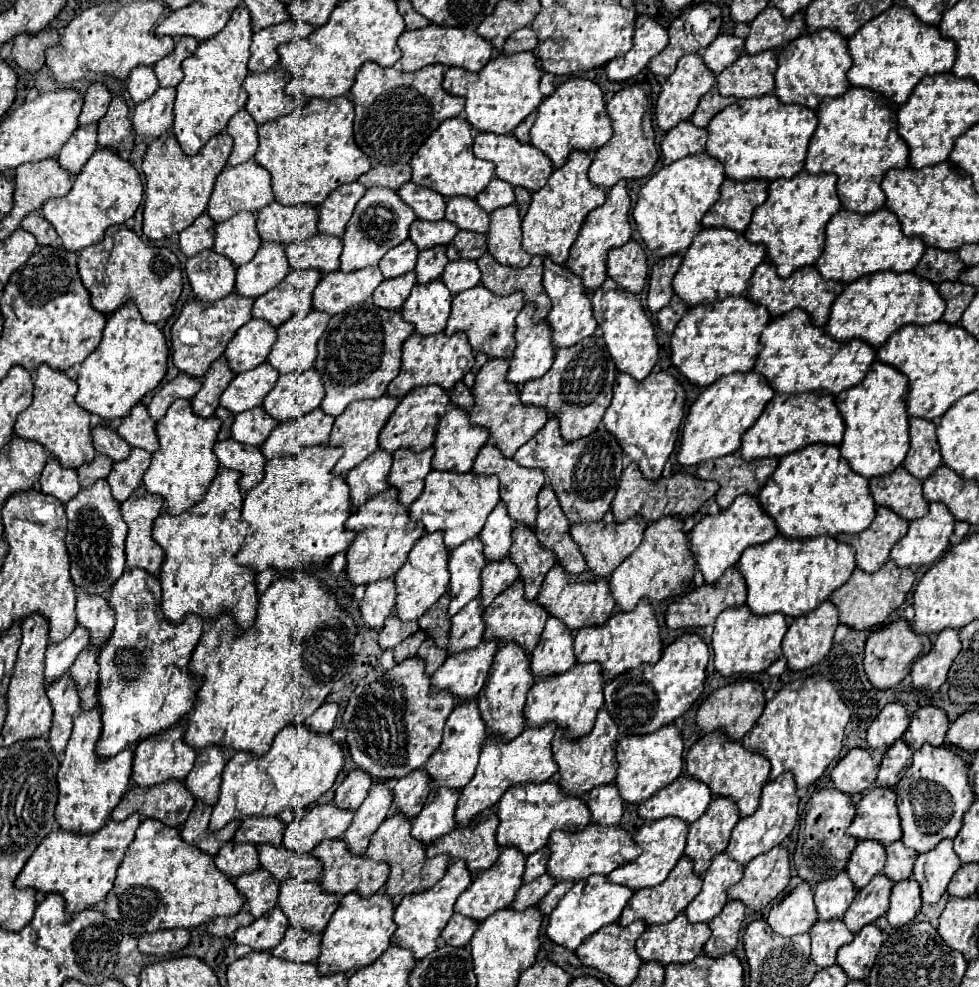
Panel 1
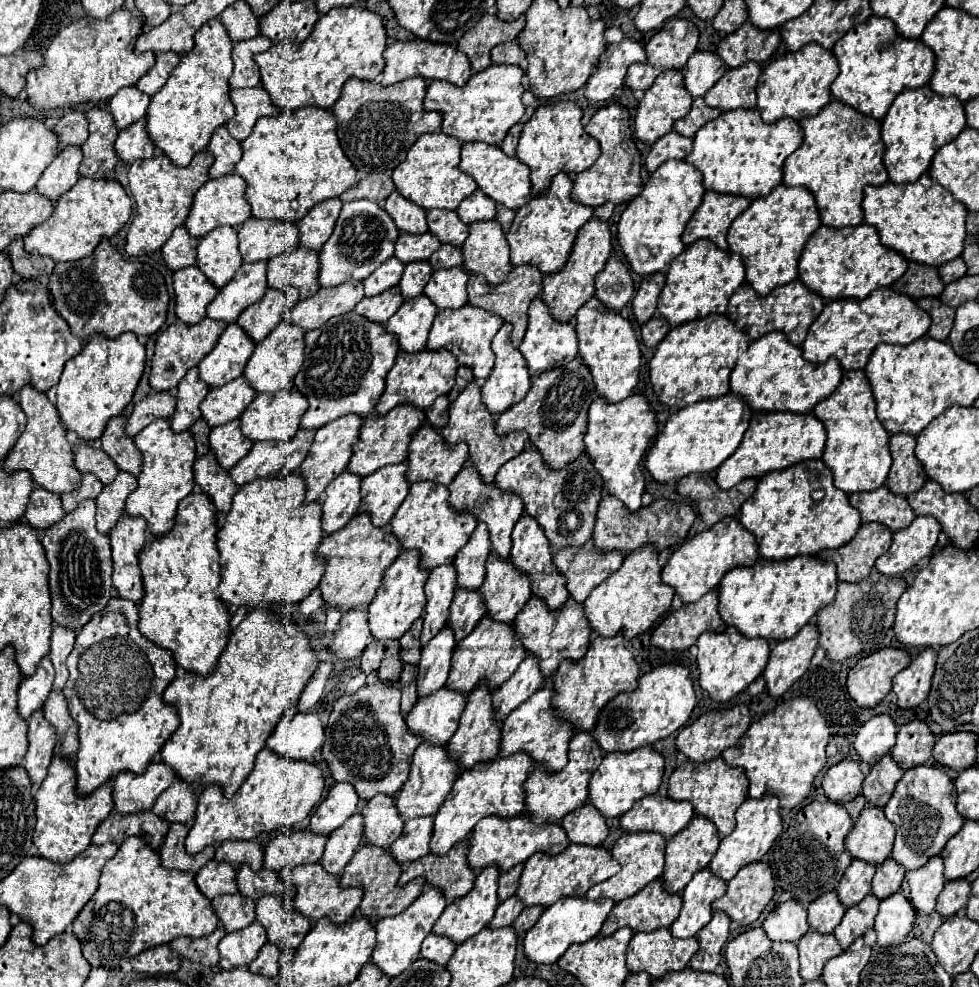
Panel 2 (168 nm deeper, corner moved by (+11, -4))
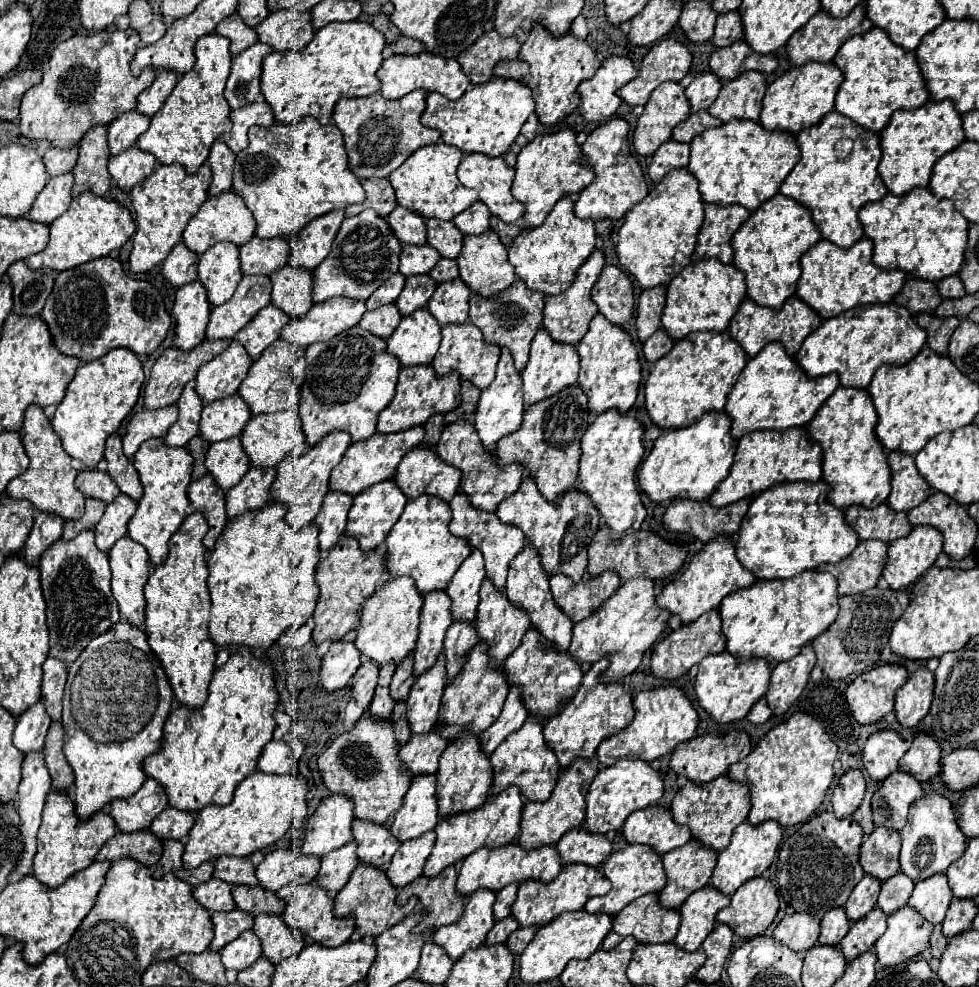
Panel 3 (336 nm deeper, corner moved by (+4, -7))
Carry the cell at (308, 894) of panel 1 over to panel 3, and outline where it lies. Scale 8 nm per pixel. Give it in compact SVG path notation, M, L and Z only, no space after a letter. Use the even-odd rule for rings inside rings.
M258 915L254 919L252 931L260 937L262 955L272 965L296 955L306 945L300 935L284 927L284 919L280 919L280 915Z

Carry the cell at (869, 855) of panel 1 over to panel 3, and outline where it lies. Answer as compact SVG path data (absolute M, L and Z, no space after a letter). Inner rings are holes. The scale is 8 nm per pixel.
M864 875L864 879L854 887L852 895L848 897L844 911L850 921L860 921L868 911L876 907L876 899L880 893L880 881L870 879L870 875Z

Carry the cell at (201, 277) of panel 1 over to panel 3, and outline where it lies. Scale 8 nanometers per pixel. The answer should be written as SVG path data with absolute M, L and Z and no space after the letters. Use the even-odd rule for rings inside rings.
M198 281L188 283L176 291L172 315L176 319L176 349L192 351L198 343L204 341L210 305L206 301L204 287Z

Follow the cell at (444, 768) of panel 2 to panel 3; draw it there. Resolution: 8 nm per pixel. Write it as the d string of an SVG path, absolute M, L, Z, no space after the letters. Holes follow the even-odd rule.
M422 775L420 779L414 779L404 795L400 811L396 811L392 819L390 833L398 841L408 841L432 831L438 823L436 807L436 777Z

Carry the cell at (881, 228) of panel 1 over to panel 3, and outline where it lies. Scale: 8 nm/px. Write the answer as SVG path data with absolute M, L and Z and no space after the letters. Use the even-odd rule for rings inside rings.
M866 237L850 249L836 247L834 243L822 239L802 255L800 267L802 275L798 279L796 295L808 303L812 311L816 311L816 315L822 319L836 317L838 313L844 313L860 303L890 303L906 281L904 271L886 271L880 267L876 269L872 263L872 241Z

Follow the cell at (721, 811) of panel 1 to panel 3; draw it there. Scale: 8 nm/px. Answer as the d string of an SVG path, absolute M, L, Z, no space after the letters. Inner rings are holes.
M692 839L684 847L668 851L662 857L666 871L666 887L660 891L660 905L678 909L694 891L710 883L718 853Z

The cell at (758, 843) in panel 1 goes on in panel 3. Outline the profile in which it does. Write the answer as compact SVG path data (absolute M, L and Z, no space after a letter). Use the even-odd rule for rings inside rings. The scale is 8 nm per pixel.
M742 823L734 829L730 845L718 855L718 865L712 873L710 885L726 895L732 895L740 885L744 885L748 879L760 877L774 861L778 845L782 841L782 827L778 823L762 823L760 827L752 827L750 823Z

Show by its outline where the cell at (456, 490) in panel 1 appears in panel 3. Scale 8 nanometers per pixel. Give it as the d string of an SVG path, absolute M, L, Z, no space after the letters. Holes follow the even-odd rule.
M422 495L420 499L410 499L404 507L404 513L396 525L386 535L386 571L390 579L408 575L414 579L420 595L430 591L442 591L448 587L450 579L470 555L468 543L460 543L448 531L450 523L450 505L432 495Z

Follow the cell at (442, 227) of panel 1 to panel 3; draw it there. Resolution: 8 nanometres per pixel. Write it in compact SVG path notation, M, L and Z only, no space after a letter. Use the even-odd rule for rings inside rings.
M404 245L402 255L400 255L400 273L404 277L424 275L434 267L434 263L438 259L440 259L440 255L434 247L428 247L428 245L408 247L408 245Z

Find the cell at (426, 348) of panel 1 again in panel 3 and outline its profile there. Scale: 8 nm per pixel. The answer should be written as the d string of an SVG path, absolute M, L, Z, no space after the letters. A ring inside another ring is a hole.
M430 365L420 367L402 367L396 395L388 403L386 409L378 415L378 433L398 433L416 425L424 425L436 413L448 413L460 405L460 377L456 373L448 373L444 377L436 377Z

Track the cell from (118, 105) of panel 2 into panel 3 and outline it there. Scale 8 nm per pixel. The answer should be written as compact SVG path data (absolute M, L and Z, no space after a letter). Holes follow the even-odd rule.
M132 111L120 119L116 119L116 123L112 123L112 127L108 127L108 149L110 155L120 155L126 149L130 149L138 137L142 133L146 133L150 125L150 119L140 115L138 111Z

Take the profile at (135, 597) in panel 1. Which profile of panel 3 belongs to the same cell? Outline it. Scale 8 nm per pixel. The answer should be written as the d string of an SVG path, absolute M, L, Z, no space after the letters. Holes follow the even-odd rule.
M118 621L112 631L92 639L92 643L68 667L68 681L62 699L62 725L66 731L62 751L74 771L74 811L78 819L86 821L110 801L128 799L142 787L142 783L146 781L142 761L160 749L160 739L172 699L174 695L168 677L164 675L164 671L160 669L160 661L148 647L146 633L124 621Z

